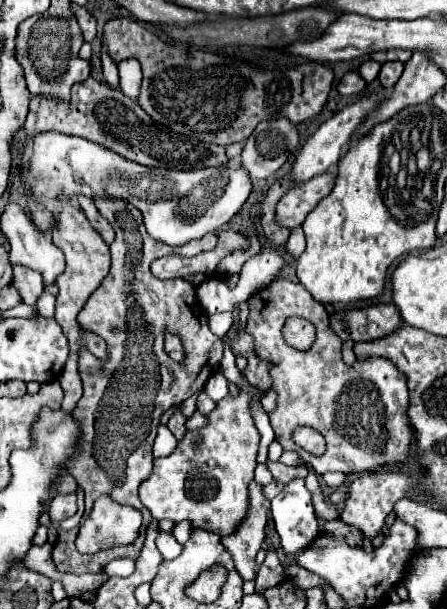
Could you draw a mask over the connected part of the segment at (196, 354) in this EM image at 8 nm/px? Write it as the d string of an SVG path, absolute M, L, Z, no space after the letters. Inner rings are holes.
M97 197L95 207L115 229L115 241L111 243L113 263L101 287L89 297L85 309L79 313L79 323L83 329L91 329L107 339L109 355L105 361L97 361L95 357L87 357L87 351L81 349L79 371L83 379L83 397L73 411L73 417L81 421L83 429L79 445L81 453L67 463L67 471L85 493L85 517L95 499L109 493L117 503L137 507L143 513L145 523L141 525L139 537L133 545L123 545L95 555L77 553L73 541L77 533L59 533L59 539L53 545L53 561L59 571L75 575L99 573L117 557L137 559L145 541L147 525L153 521L149 509L145 509L139 501L139 487L153 471L151 445L157 435L159 419L169 407L177 407L181 401L201 391L207 377L219 369L223 359L223 339L211 333L207 325L207 311L197 303L195 287L185 279L161 281L153 277L149 269L153 259L165 255L193 257L203 251L211 251L217 243L217 235L209 233L199 241L169 247L149 237L143 217L133 205ZM165 331L181 333L183 341L187 341L189 359L185 367L171 361L165 353Z

